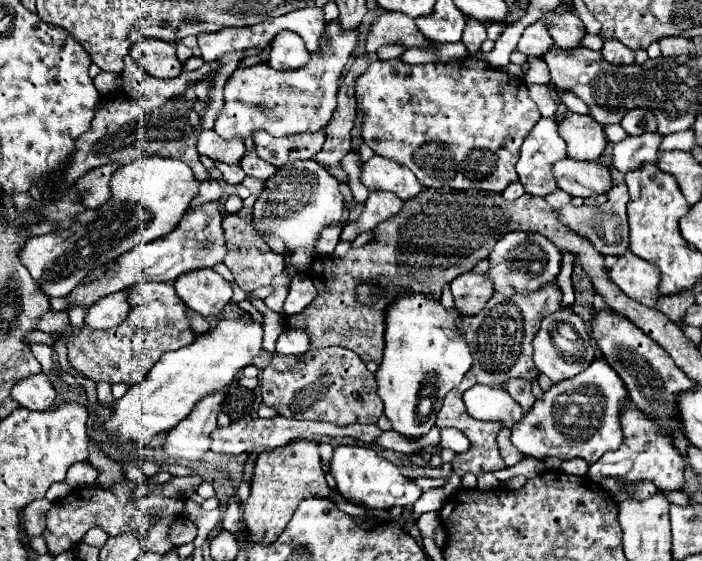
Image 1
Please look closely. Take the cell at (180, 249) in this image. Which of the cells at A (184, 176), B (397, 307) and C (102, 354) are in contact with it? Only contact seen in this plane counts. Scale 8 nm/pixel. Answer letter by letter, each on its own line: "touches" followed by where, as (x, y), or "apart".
A: touches (151, 241)
B: apart
C: touches (151, 281)

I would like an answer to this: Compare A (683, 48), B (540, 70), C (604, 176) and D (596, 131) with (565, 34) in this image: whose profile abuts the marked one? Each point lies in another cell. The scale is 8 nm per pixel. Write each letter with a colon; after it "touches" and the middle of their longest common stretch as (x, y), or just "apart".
A: apart
B: apart
C: apart
D: apart

